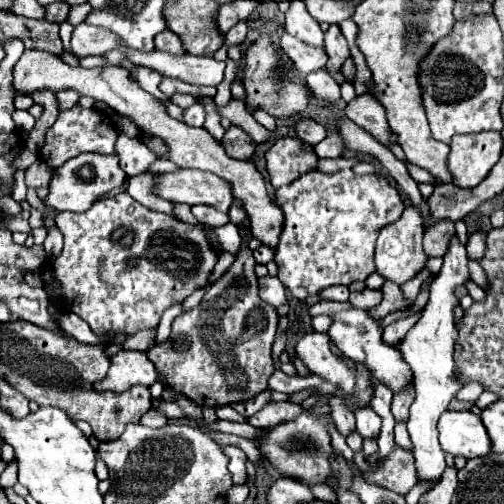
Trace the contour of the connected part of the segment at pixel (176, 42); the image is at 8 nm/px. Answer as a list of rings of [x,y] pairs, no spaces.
[[[163,30],[161,34],[155,36],[155,48],[157,50],[163,50],[167,54],[175,54],[175,56],[187,54],[187,50],[183,48],[181,38],[175,32],[171,32],[171,30]]]

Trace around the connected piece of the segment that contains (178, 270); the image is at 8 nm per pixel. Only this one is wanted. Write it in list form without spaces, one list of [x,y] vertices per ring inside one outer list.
[[[127,192],[115,194],[111,200],[97,200],[81,214],[61,212],[55,220],[65,238],[65,246],[51,266],[55,268],[57,280],[63,284],[65,308],[81,316],[97,336],[103,332],[135,334],[145,328],[157,328],[167,308],[181,304],[195,290],[209,286],[209,278],[219,260],[203,224],[187,224],[175,216],[151,210],[133,200]]]

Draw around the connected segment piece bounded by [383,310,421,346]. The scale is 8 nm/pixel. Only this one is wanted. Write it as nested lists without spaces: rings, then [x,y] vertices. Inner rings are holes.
[[[421,310],[415,312],[413,316],[409,316],[409,318],[403,318],[403,320],[397,320],[397,322],[393,322],[393,324],[389,324],[389,326],[383,330],[383,342],[389,344],[389,346],[395,346],[395,344],[405,336],[405,332],[419,320],[419,316],[421,316]]]

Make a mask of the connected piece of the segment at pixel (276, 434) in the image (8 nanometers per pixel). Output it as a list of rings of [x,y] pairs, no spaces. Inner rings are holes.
[[[307,410],[291,422],[283,422],[275,428],[269,430],[267,438],[261,444],[265,456],[273,462],[273,466],[283,474],[283,476],[297,476],[307,484],[323,484],[323,476],[331,476],[327,456],[331,456],[335,450],[331,446],[331,438],[327,434],[325,422],[313,418]]]

